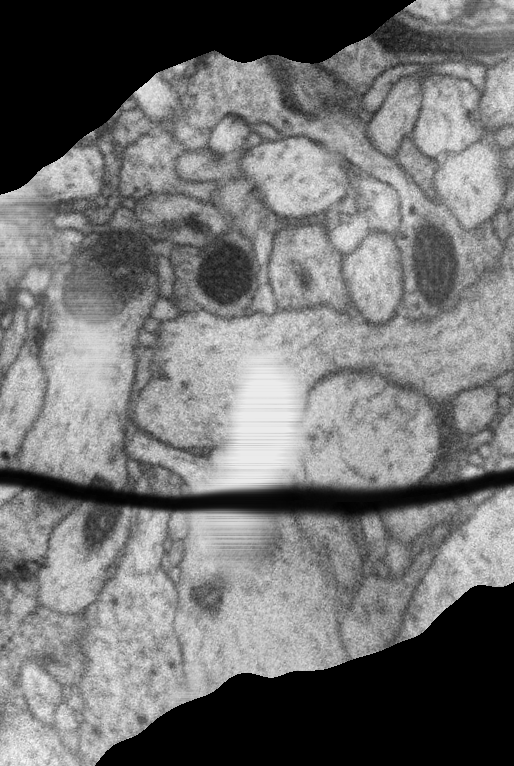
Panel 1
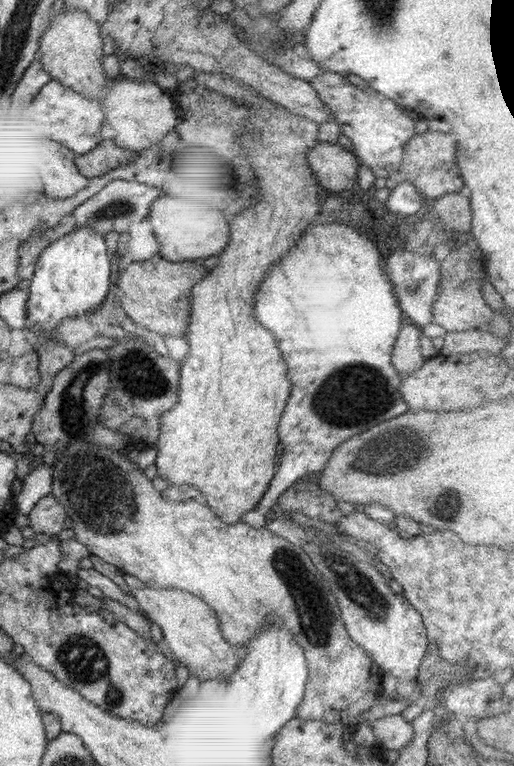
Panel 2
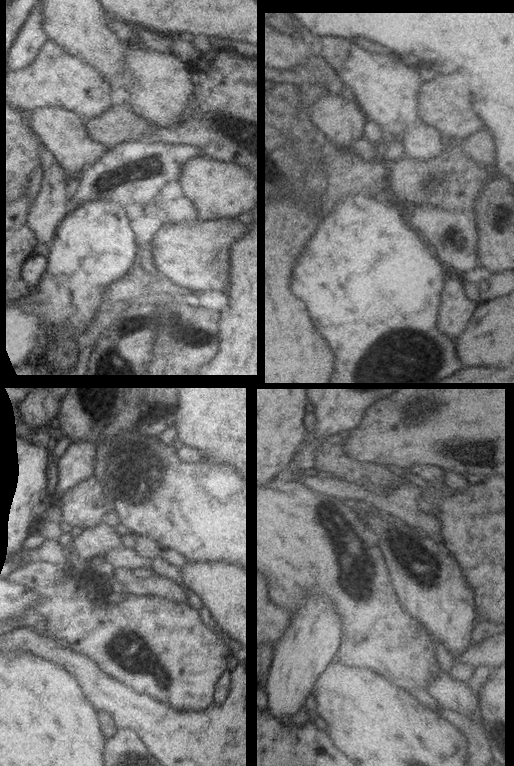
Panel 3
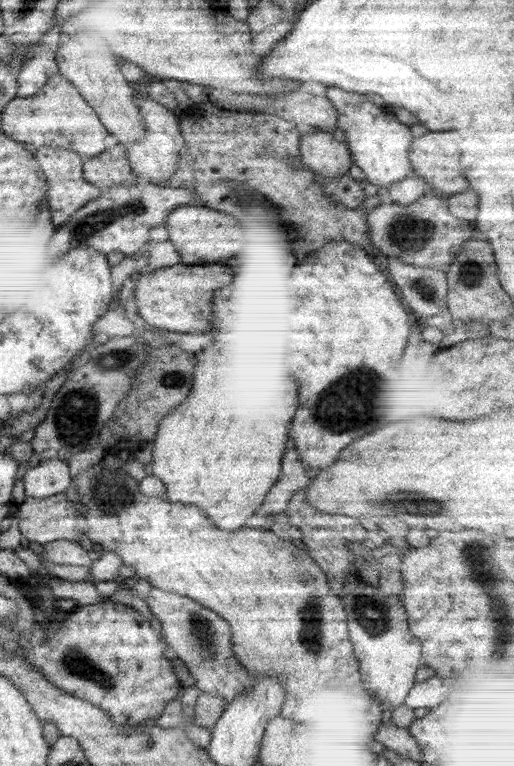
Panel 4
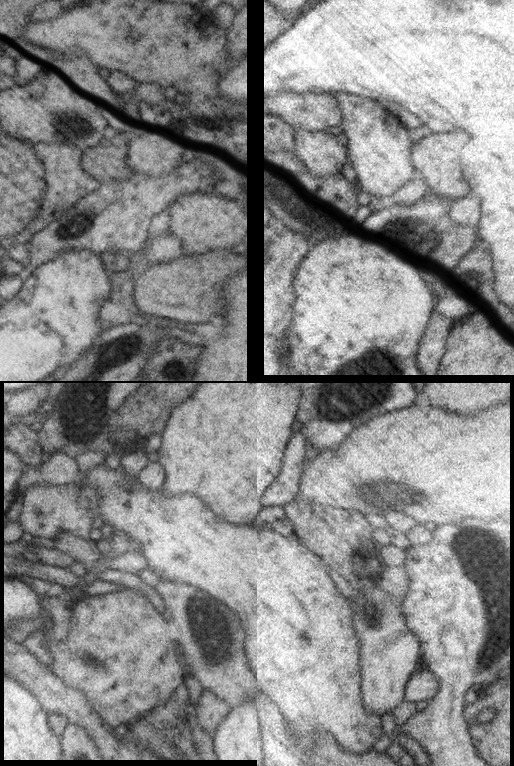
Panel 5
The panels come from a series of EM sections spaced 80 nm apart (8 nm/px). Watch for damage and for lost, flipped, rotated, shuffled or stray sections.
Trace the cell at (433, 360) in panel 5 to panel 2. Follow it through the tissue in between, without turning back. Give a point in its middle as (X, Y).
(406, 356)

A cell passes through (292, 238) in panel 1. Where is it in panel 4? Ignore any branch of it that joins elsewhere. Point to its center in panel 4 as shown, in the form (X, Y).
(179, 299)

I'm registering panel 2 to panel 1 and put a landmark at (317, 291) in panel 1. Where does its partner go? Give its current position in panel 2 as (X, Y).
(172, 290)

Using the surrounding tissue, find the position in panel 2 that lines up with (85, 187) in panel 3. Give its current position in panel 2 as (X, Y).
(72, 222)

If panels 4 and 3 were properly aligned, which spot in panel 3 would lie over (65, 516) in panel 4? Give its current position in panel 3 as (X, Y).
(101, 501)

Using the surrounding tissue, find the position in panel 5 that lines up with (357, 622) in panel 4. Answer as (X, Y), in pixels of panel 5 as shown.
(357, 615)

